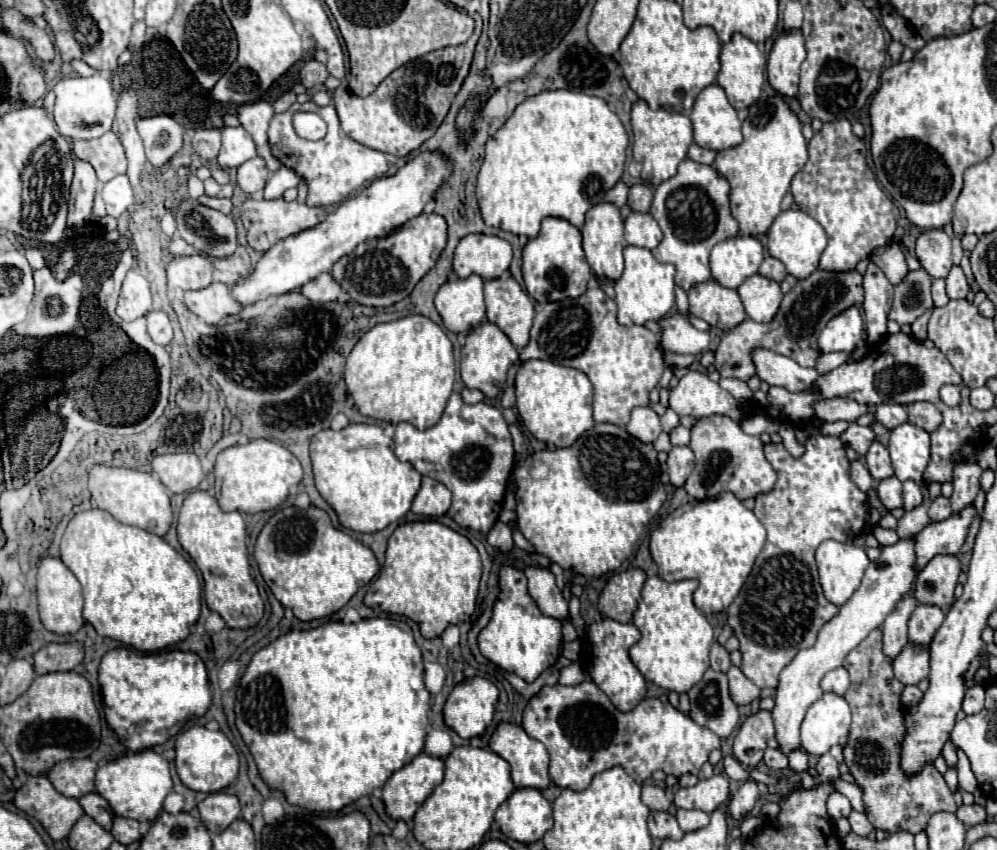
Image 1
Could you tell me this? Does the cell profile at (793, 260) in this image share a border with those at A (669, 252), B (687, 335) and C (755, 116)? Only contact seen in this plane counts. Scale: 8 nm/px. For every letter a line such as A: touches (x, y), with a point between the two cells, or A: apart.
A: apart
B: apart
C: touches (773, 222)

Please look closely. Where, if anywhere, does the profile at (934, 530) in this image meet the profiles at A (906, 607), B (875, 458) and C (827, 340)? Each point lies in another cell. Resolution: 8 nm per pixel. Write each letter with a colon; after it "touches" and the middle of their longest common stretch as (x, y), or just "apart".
A: apart
B: apart
C: apart

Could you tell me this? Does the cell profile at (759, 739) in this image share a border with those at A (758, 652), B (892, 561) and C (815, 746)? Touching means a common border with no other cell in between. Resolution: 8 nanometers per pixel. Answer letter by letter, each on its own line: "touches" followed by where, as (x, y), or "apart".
A: apart
B: touches (773, 724)
C: apart

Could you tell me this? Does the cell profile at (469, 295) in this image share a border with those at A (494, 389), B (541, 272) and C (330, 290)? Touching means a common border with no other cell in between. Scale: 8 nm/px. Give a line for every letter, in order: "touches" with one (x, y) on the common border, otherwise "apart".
A: touches (474, 327)
B: apart
C: apart

